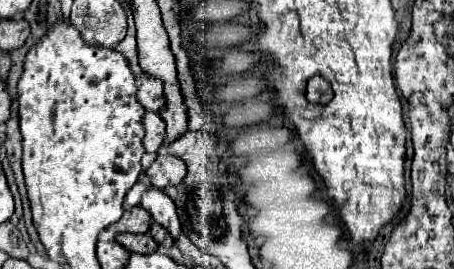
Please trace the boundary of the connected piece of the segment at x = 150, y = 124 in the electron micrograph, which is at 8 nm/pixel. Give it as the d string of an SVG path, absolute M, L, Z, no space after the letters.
M152 111L144 113L144 129L146 129L146 137L144 137L146 153L158 153L166 137L166 125L162 117Z

